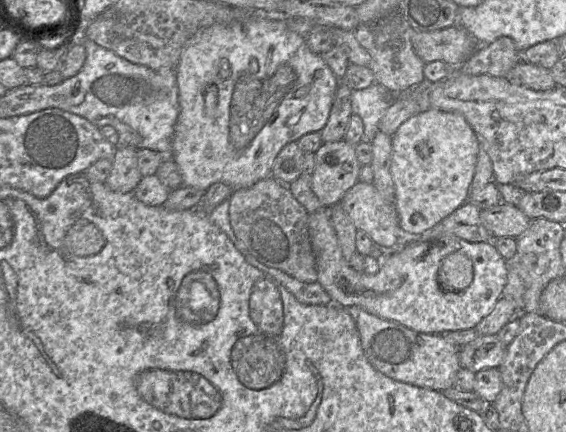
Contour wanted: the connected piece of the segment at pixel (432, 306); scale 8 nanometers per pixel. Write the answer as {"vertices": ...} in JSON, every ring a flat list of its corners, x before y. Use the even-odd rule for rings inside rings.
{"vertices":[[321,208,308,214,308,228,316,256,317,281,330,295,334,304,344,308,359,306,373,315,397,322,416,332,441,334,475,328,493,310,507,282,507,261,493,243,468,242,456,236,442,236,427,241,407,239,401,242,399,250,383,259,376,274,367,275,356,272,344,259,328,215,328,208],[440,283,447,283,453,287,454,292,442,292]]}

